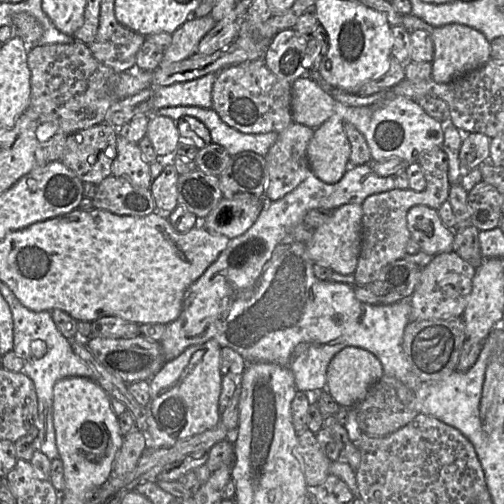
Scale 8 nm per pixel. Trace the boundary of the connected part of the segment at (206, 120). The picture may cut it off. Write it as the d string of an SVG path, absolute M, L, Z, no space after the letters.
M166 107L157 110L155 115L166 116L176 122L184 116L197 118L209 129L212 142L223 146L231 156L244 151L252 151L265 157L279 136L276 132L265 134L242 133L225 124L212 108Z

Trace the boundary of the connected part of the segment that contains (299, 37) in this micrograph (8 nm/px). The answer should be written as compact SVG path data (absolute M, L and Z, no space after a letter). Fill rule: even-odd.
M293 28L276 34L265 54L264 63L278 78L289 83L306 75L303 66L305 49L311 35L304 35Z

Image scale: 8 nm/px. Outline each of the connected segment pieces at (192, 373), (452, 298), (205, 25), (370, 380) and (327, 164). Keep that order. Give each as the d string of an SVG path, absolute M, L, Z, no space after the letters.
M215 340L192 345L164 364L149 381L146 449L169 448L220 423L221 346Z
M454 251L435 255L423 269L420 282L411 296L411 321L462 317L472 290L475 272L476 268Z
M210 15L201 18L190 17L172 34L172 43L165 51L159 67L165 68L171 63L195 55L200 41L215 25L216 21Z
M345 347L329 363L326 390L340 407L354 408L384 376L379 359L358 347Z
M338 115L328 118L314 129L307 147L311 172L328 184L338 182L350 167L351 147L343 123Z

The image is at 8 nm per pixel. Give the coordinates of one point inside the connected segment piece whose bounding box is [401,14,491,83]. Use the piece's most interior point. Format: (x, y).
(458, 49)

